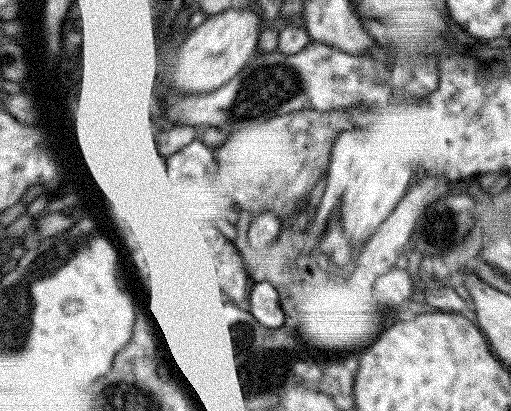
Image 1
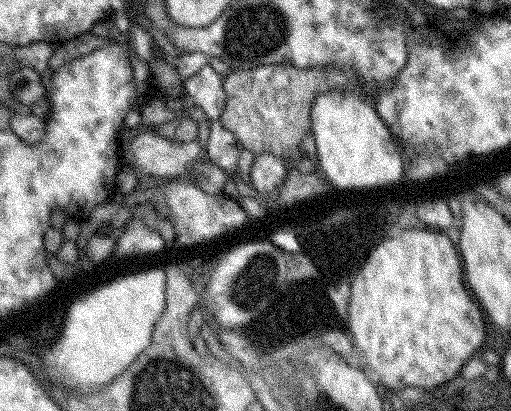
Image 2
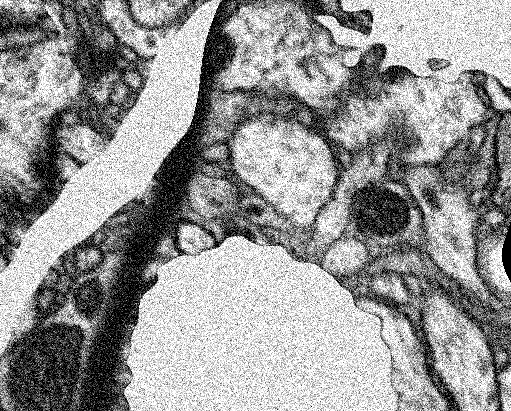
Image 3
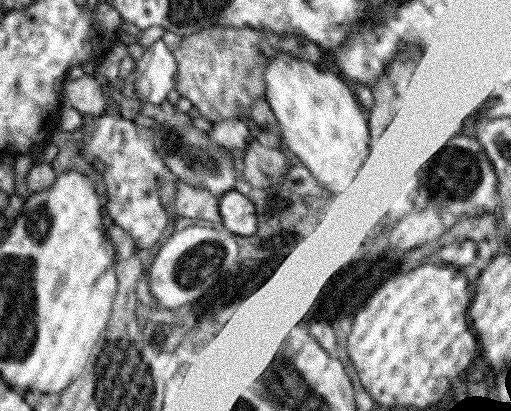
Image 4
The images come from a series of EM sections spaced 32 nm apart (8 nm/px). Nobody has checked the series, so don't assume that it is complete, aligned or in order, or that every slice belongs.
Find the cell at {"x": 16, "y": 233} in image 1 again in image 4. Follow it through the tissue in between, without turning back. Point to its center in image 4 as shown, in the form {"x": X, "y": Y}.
{"x": 4, "y": 178}

